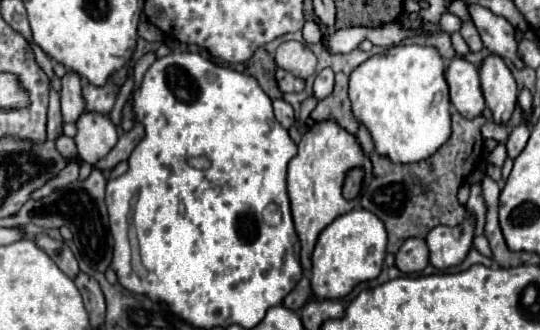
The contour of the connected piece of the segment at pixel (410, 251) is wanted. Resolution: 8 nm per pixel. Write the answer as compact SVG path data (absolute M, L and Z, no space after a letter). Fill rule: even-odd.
M409 238L395 256L395 266L403 274L421 272L427 264L429 264L429 250L427 250L425 240L421 238Z

